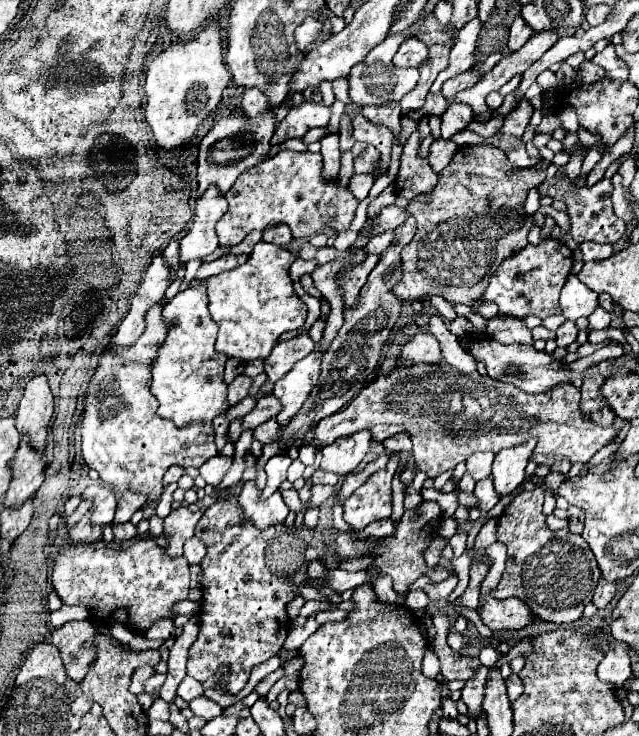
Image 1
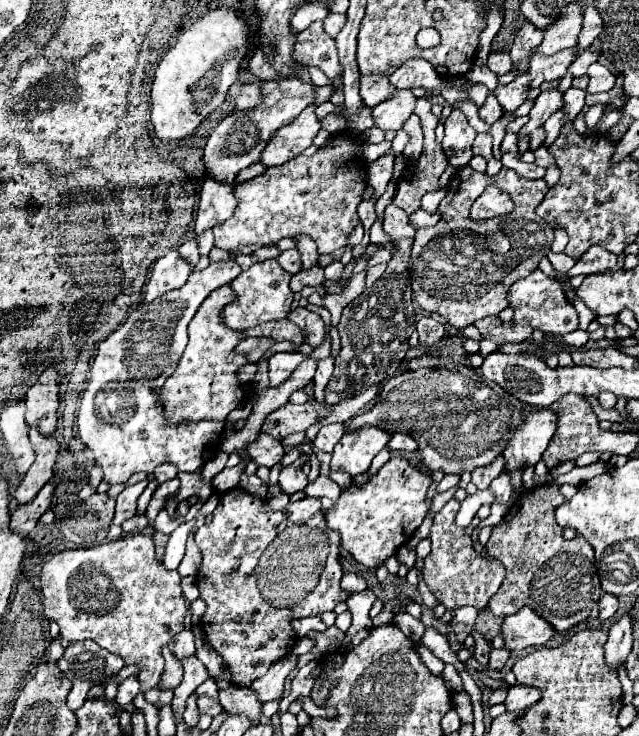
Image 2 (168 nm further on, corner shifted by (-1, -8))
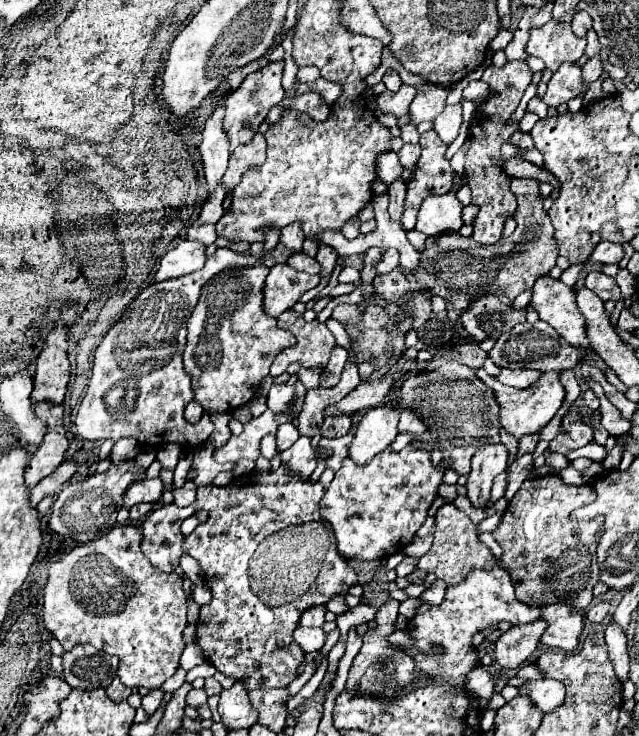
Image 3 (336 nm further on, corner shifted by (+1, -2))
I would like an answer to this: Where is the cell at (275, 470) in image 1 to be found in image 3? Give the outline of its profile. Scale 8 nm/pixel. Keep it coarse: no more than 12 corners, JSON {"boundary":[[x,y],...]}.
{"boundary":[[307,436],[281,452],[281,462],[299,478],[317,466]]}

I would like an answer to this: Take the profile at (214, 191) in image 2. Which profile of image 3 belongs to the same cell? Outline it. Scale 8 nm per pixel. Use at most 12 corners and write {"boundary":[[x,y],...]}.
{"boundary":[[225,108],[205,122],[201,158],[209,192],[221,184],[229,140],[221,128]]}

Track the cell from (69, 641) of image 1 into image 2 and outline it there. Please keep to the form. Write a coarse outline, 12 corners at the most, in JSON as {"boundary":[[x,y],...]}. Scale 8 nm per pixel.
{"boundary":[[93,640],[69,644],[57,662],[73,682],[67,706],[81,708],[93,686],[125,662]]}

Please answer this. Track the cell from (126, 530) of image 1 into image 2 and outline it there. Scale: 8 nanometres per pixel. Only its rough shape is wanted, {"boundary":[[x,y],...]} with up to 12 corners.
{"boundary":[[133,516],[123,522],[123,534],[143,532],[145,516]]}

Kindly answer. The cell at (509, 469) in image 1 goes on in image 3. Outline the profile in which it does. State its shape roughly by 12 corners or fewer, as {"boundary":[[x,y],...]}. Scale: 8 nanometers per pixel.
{"boundary":[[559,372],[515,390],[475,374],[493,388],[501,426],[517,440],[539,434],[565,398]]}

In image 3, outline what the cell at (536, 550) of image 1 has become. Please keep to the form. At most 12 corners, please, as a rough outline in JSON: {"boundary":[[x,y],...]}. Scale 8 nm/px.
{"boundary":[[525,480],[491,532],[527,606],[591,604],[591,486]]}

